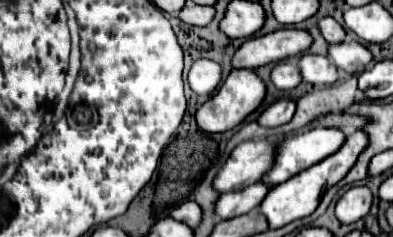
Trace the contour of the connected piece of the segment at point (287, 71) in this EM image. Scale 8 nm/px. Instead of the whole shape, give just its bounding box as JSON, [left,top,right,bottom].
[270,62,302,90]

